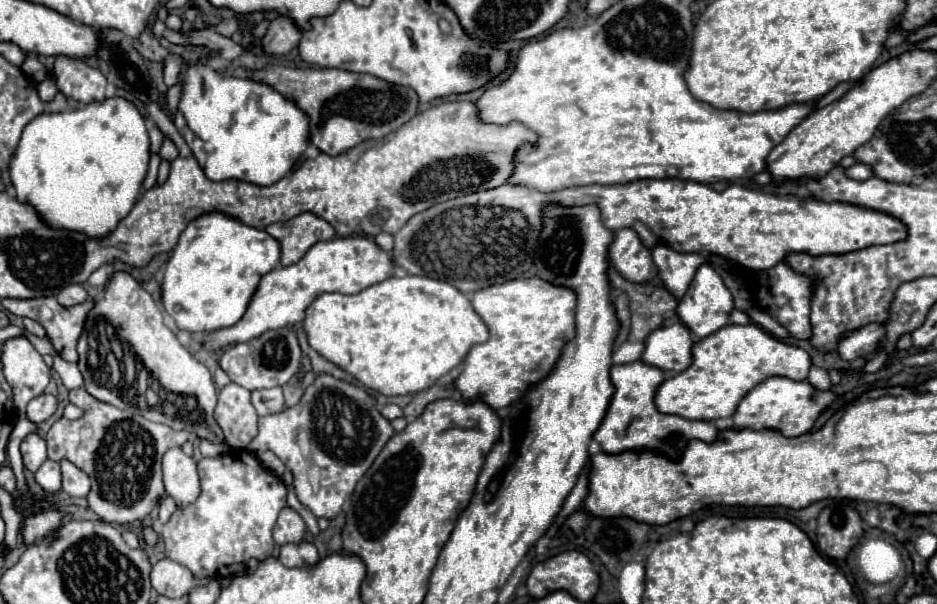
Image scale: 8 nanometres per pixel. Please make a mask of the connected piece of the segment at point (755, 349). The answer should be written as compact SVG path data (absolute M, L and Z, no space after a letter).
M728 324L716 334L700 340L692 348L692 364L680 374L664 380L656 390L656 408L664 414L676 414L688 420L716 420L732 416L740 400L770 376L806 380L810 368L806 350L786 344L758 324Z

